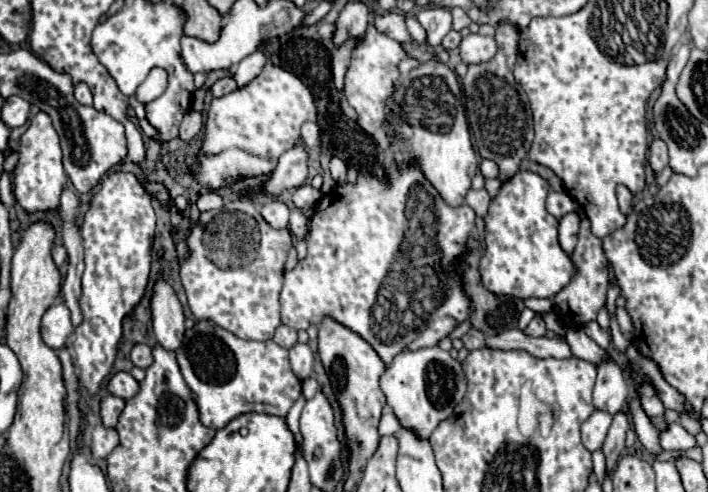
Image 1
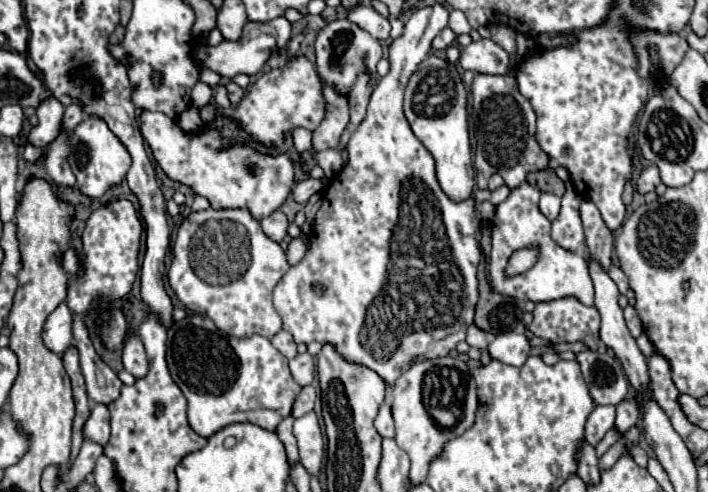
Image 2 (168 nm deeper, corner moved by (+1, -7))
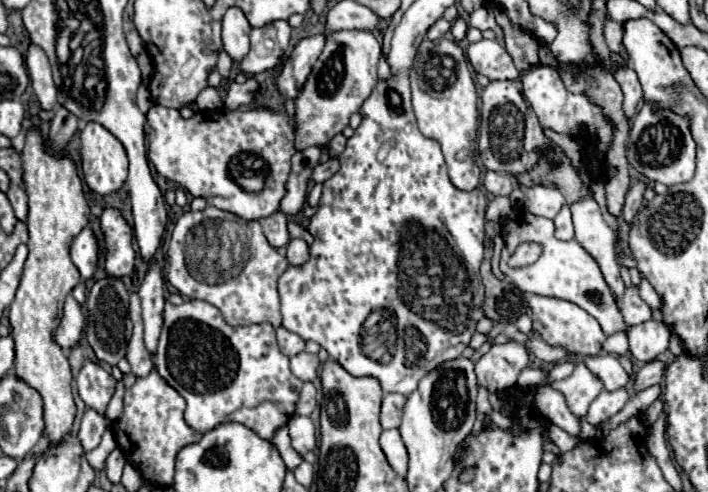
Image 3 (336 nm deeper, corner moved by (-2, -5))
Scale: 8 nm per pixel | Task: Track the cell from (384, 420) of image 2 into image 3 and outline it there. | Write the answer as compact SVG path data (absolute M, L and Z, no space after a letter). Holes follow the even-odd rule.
M387 393L383 397L383 405L381 405L381 427L383 429L399 427L401 415L403 415L403 403L405 403L405 397L399 393Z

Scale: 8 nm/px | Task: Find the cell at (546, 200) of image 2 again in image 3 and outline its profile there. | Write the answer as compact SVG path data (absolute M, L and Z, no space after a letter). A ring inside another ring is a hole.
M535 185L535 187L525 189L525 207L533 215L553 219L561 211L563 205L565 205L565 197L555 189L549 189L543 185Z

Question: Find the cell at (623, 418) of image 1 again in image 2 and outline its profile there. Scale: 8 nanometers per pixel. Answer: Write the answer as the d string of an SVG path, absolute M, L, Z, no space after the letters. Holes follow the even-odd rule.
M636 397L624 399L616 407L616 429L620 433L626 433L632 425L638 423L638 419L640 419L640 403L636 401Z

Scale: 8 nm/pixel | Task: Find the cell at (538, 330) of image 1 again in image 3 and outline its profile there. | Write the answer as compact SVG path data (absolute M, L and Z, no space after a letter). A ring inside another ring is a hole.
M507 341L493 345L487 355L475 363L479 385L491 393L503 393L507 387L517 383L519 373L529 365L529 353L519 341Z

